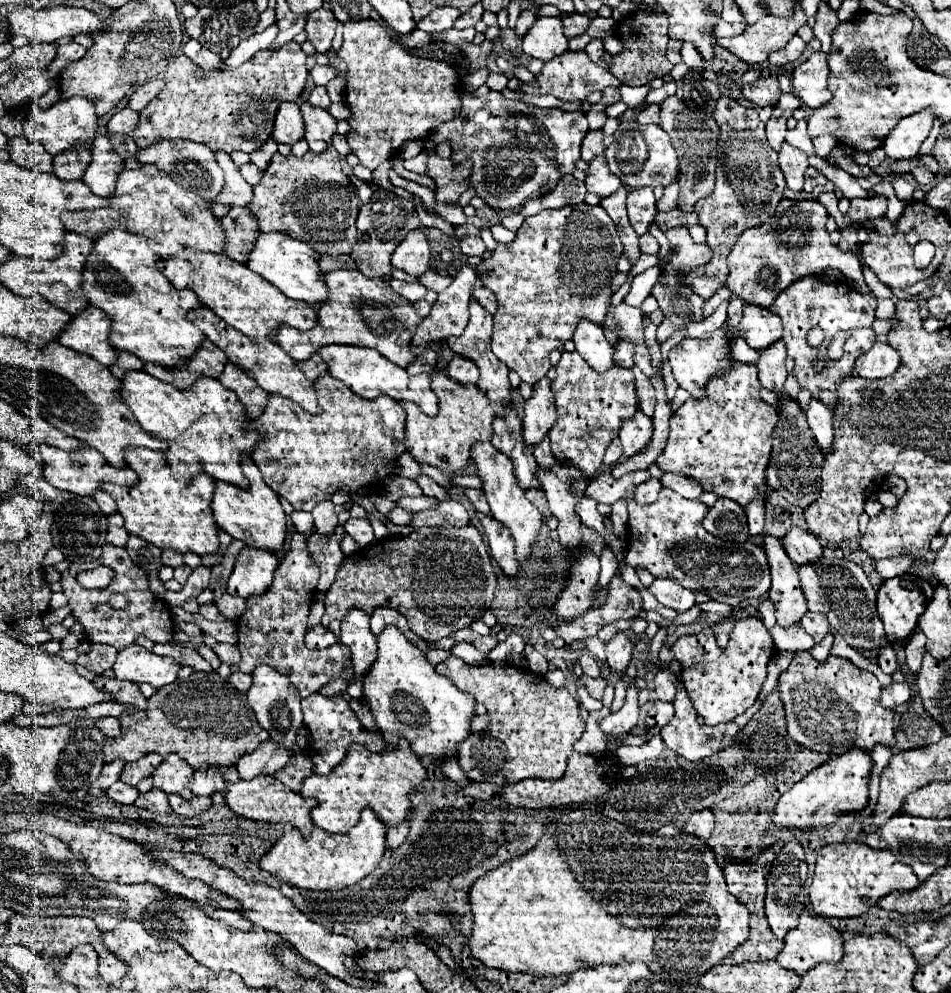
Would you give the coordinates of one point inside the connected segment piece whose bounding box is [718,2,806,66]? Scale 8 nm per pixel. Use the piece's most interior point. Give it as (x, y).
(770, 33)

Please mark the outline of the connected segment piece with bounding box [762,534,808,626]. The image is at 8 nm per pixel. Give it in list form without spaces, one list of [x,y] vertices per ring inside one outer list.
[[[764,534],[762,548],[768,556],[772,572],[772,586],[768,598],[776,604],[776,620],[780,626],[796,624],[808,612],[808,608],[806,598],[802,596],[802,588],[798,584],[798,574],[794,572],[794,564],[784,552],[780,538]]]

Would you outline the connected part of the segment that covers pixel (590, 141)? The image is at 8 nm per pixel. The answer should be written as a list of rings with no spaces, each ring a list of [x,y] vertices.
[[[590,130],[586,132],[584,140],[582,140],[582,160],[590,162],[594,156],[602,154],[604,152],[604,144],[602,144],[602,130]]]

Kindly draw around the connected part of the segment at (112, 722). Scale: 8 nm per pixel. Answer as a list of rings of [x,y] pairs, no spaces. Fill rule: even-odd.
[[[98,718],[98,728],[102,728],[102,732],[110,738],[120,736],[120,720],[118,718]]]

